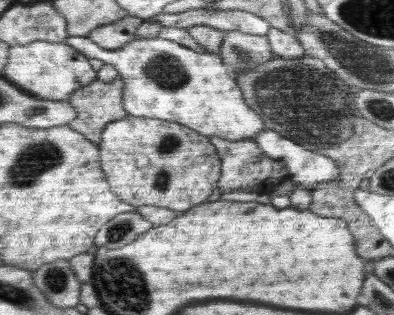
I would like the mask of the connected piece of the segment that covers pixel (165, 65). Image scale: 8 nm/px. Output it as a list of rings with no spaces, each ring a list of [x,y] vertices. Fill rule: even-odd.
[[[86,36],[68,37],[63,42],[77,49],[88,59],[95,58],[116,68],[119,78],[124,83],[121,103],[130,116],[176,122],[208,139],[218,137],[231,142],[254,138],[265,129],[260,116],[248,107],[230,67],[222,63],[218,53],[192,51],[178,42],[158,37],[134,38],[124,47],[107,51],[97,50],[95,43]]]

